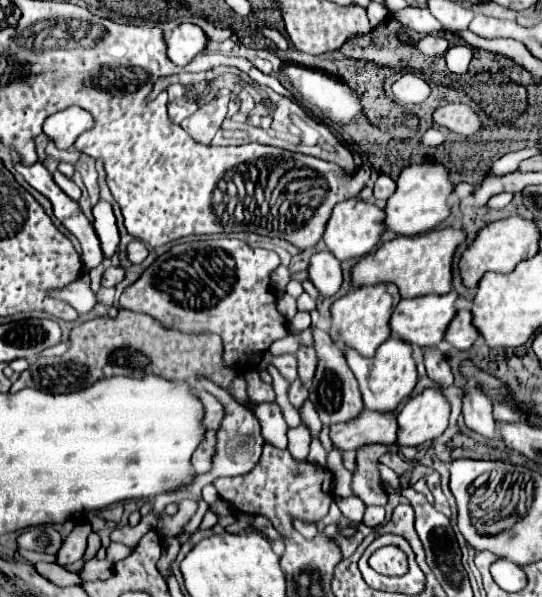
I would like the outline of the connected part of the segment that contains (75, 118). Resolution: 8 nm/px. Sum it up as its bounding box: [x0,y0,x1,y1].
[44,107,94,149]

